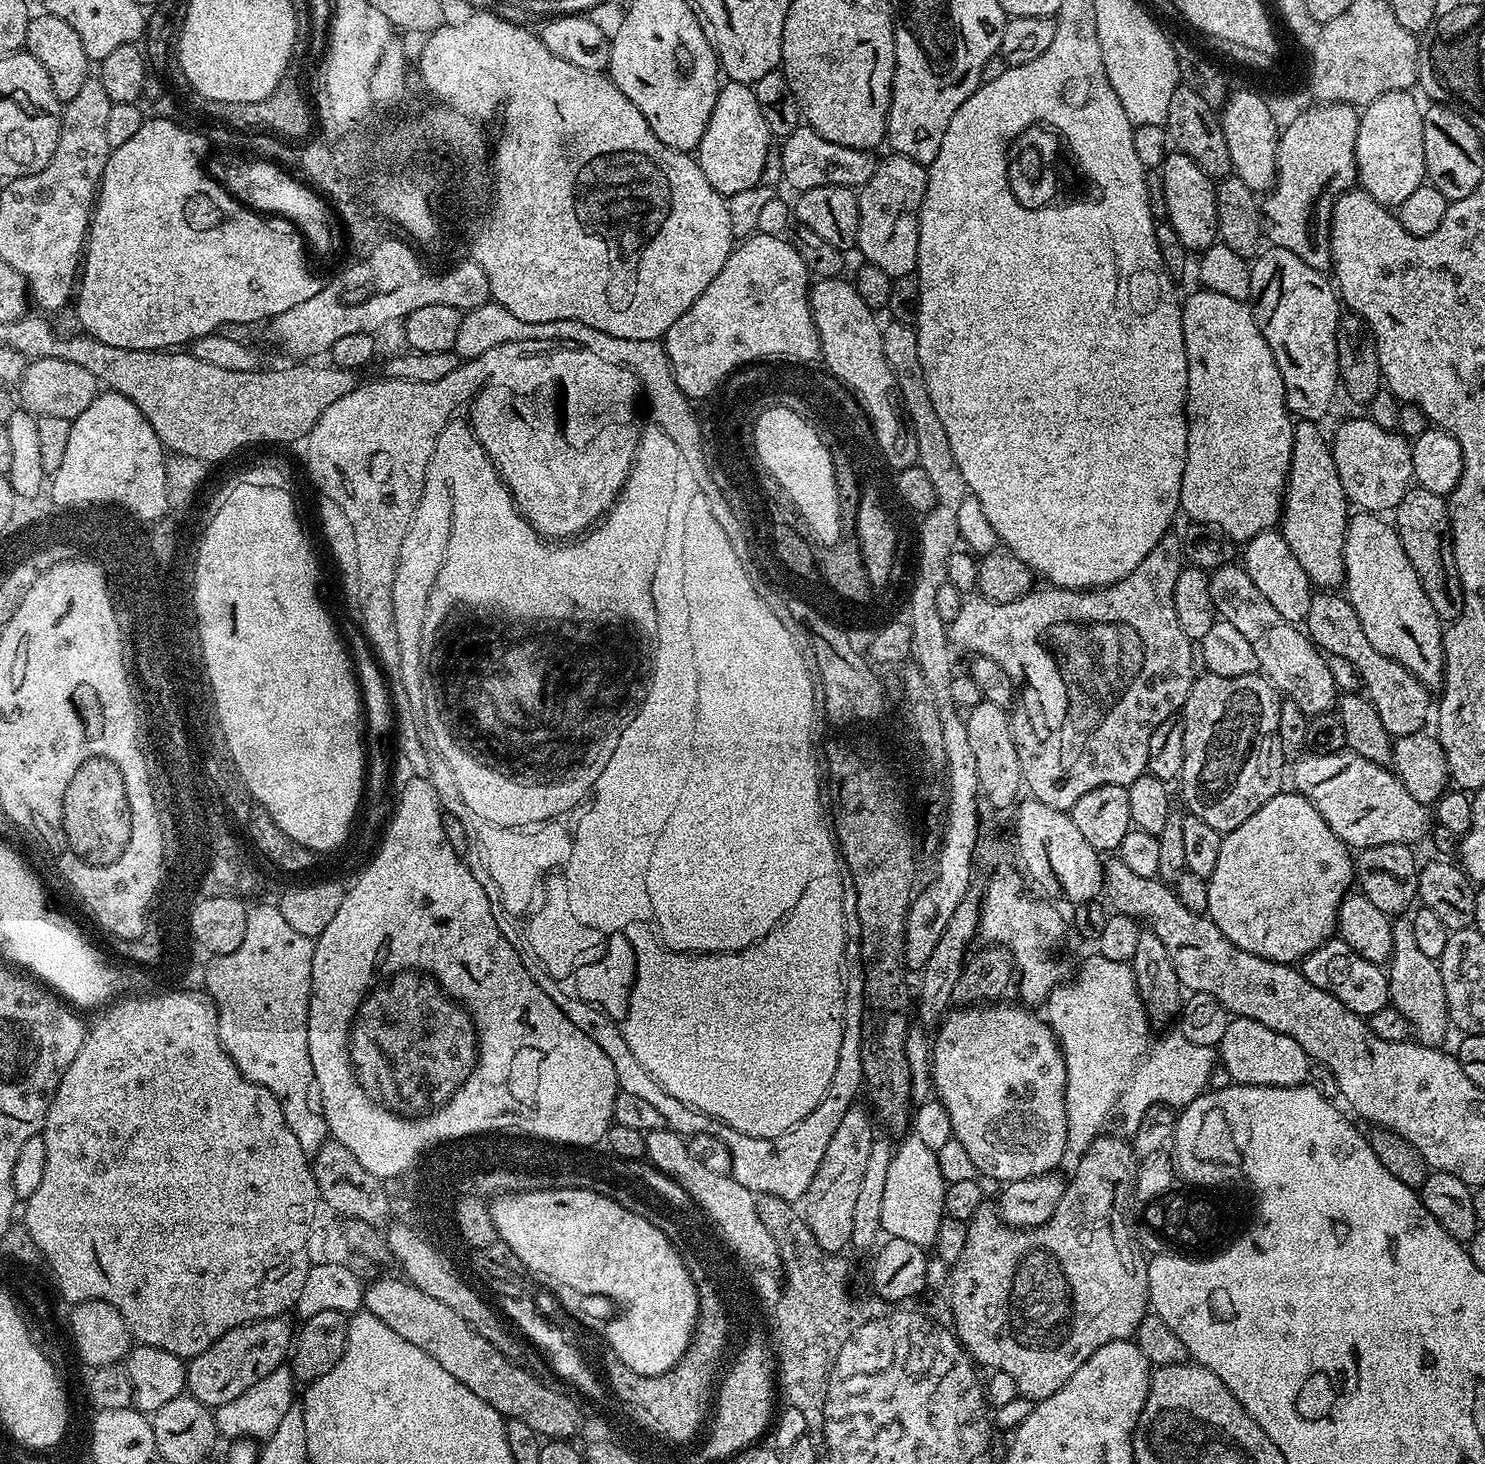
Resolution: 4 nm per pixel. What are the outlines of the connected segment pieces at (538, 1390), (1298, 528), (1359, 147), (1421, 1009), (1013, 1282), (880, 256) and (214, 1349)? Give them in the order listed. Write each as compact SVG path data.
M407 1279L376 1280L372 1285L368 1284L364 1289L363 1307L370 1314L374 1314L374 1318L386 1322L386 1326L390 1326L394 1334L399 1334L400 1337L406 1338L406 1342L418 1346L418 1350L430 1354L430 1358L434 1358L434 1362L438 1362L442 1370L447 1370L453 1378L458 1378L462 1386L474 1390L474 1394L478 1394L482 1402L494 1406L494 1410L498 1410L501 1416L508 1420L526 1422L526 1426L530 1426L530 1430L534 1430L537 1436L548 1440L568 1442L573 1439L571 1436L576 1431L581 1431L581 1405L580 1407L576 1405L566 1393L543 1384L538 1378L540 1376L533 1374L528 1368L520 1368L515 1361L482 1338L477 1330L472 1329L458 1314L454 1314L450 1306L438 1302L435 1298L430 1298L430 1295L423 1293L418 1286L409 1283Z
M1297 419L1292 429L1292 453L1288 486L1278 531L1298 558L1306 578L1320 590L1332 590L1344 582L1344 539L1348 529L1350 505L1338 479L1329 437L1315 420Z
M1411 91L1382 94L1369 104L1363 105L1356 143L1356 179L1359 187L1385 206L1399 206L1407 196L1425 183L1424 171L1424 114L1422 104L1412 97Z
M1396 918L1392 920L1392 958L1386 971L1391 1007L1406 1014L1412 1027L1412 1036L1422 1044L1443 1045L1445 1043L1444 1035L1450 1032L1446 986L1442 986L1439 963L1426 958L1426 953L1418 947L1418 937L1414 934L1411 919Z
M1105 1134L1096 1139L1094 1143L1089 1146L1087 1152L1079 1157L1080 1160L1076 1164L1076 1173L1065 1183L1064 1193L1062 1194L1062 1202L1058 1202L1058 1210L1054 1210L1054 1214L1050 1214L1050 1218L1042 1226L1037 1228L1011 1228L1010 1225L1004 1223L1000 1218L999 1211L995 1207L982 1206L972 1215L971 1220L967 1221L968 1233L966 1234L966 1250L962 1250L962 1254L956 1259L956 1263L951 1265L950 1272L952 1272L952 1289L948 1292L948 1304L952 1307L952 1321L951 1327L956 1333L957 1340L964 1345L968 1350L969 1356L973 1361L983 1365L992 1367L993 1372L1005 1372L1010 1374L1010 1378L1014 1378L1014 1382L1018 1386L1020 1396L1030 1399L1035 1402L1050 1398L1050 1394L1054 1394L1058 1390L1062 1390L1062 1386L1066 1386L1068 1379L1074 1374L1074 1370L1078 1370L1078 1366L1082 1366L1082 1362L1086 1362L1086 1358L1090 1358L1090 1354L1094 1354L1094 1350L1098 1350L1102 1346L1106 1346L1106 1342L1114 1342L1115 1340L1132 1340L1135 1337L1138 1326L1143 1322L1145 1316L1150 1312L1150 1301L1148 1298L1148 1260L1146 1259L1145 1249L1142 1247L1141 1241L1138 1239L1138 1232L1136 1236L1136 1228L1132 1225L1132 1191L1136 1188L1136 1168L1138 1169L1138 1161L1136 1155L1132 1153L1131 1143L1126 1142L1123 1135L1111 1136Z
M888 154L876 165L874 174L859 189L860 221L856 248L869 264L886 270L893 278L915 273L918 258L920 207L928 185L927 167L905 156Z
M271 1316L243 1324L218 1338L202 1354L187 1361L187 1395L213 1410L233 1402L256 1382L265 1378L289 1359L294 1345L294 1328L284 1316Z

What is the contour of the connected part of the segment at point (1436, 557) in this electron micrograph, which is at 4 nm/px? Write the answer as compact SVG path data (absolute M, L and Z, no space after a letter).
M1413 486L1408 489L1402 502L1398 502L1394 509L1395 516L1394 527L1402 542L1402 550L1406 550L1406 558L1410 558L1410 566L1414 566L1418 574L1422 590L1426 590L1426 598L1430 598L1430 606L1434 606L1441 621L1450 622L1458 618L1458 614L1462 614L1464 599L1462 582L1454 562L1452 523L1448 517L1447 499L1425 488Z

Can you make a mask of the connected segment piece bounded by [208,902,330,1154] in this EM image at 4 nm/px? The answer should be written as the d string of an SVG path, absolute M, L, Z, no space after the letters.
M253 903L246 927L248 936L242 947L235 955L215 964L208 977L212 992L220 1000L221 1037L231 1049L228 1057L245 1078L258 1086L266 1086L266 1090L278 1098L286 1126L290 1126L294 1138L298 1138L298 1143L302 1145L302 1150L312 1154L330 1136L323 1111L314 1100L304 1100L306 1090L314 1090L308 1049L308 1003L312 997L312 959L316 946L313 937L298 934L298 930L290 927L286 918L282 918L282 910L275 903Z

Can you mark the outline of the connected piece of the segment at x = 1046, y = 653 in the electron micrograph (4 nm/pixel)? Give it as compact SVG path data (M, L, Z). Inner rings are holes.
M1169 534L1161 538L1158 546L1138 562L1138 566L1124 580L1108 584L1104 588L1089 588L1077 590L1074 588L1054 588L1051 586L1037 587L1014 602L995 604L993 600L985 600L976 594L965 599L962 610L958 610L958 618L947 625L949 641L957 649L965 648L968 654L994 658L1006 674L1010 674L1013 686L1016 687L1018 708L1020 713L1014 716L1014 735L1018 762L1020 763L1020 778L1025 789L1030 791L1031 799L1046 802L1046 806L1054 806L1058 810L1068 812L1082 798L1082 794L1090 794L1098 786L1127 786L1134 778L1145 775L1148 771L1148 751L1150 750L1150 734L1162 726L1171 716L1177 715L1183 709L1188 691L1192 688L1194 671L1192 672L1192 656L1194 660L1194 644L1182 634L1182 626L1178 626L1178 614L1174 614L1174 582L1178 582L1178 574L1186 564L1186 552L1182 547L1179 535Z

